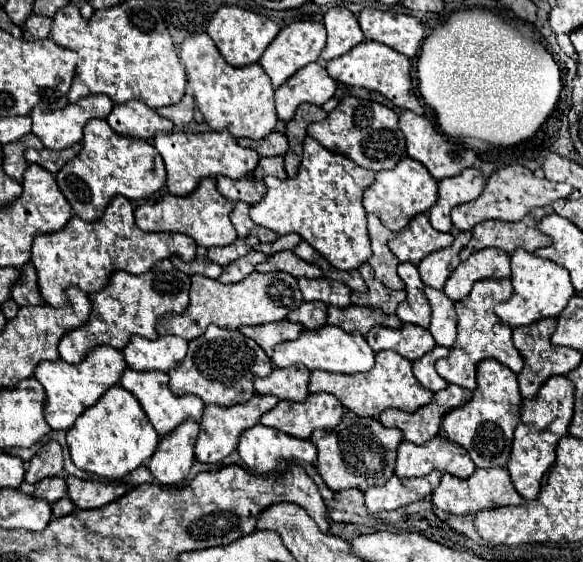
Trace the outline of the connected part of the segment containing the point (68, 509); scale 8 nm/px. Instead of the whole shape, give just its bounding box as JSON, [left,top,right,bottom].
[52,497,76,517]

